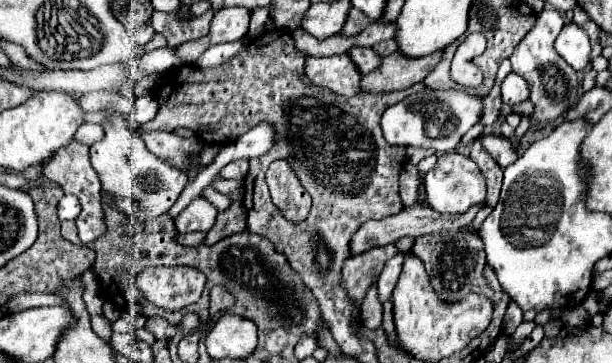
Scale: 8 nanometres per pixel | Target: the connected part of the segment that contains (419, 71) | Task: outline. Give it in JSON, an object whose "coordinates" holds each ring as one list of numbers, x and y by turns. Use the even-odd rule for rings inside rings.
{"coordinates":[[437,50,421,58,409,58,409,56,403,56,401,52,393,52,383,58,381,68,363,76,361,88,363,92,373,92,373,94,409,88,425,80,425,76,433,72,433,68,441,58,443,58,443,50]]}

